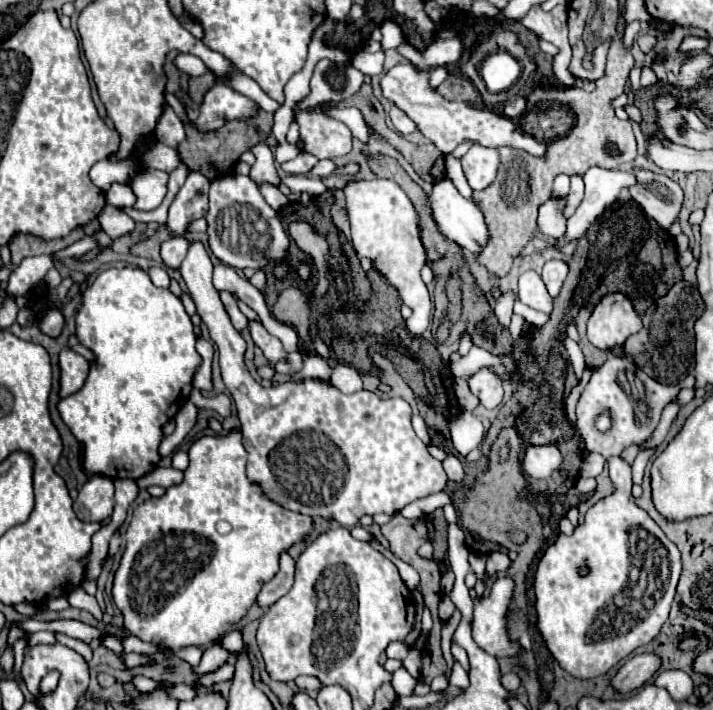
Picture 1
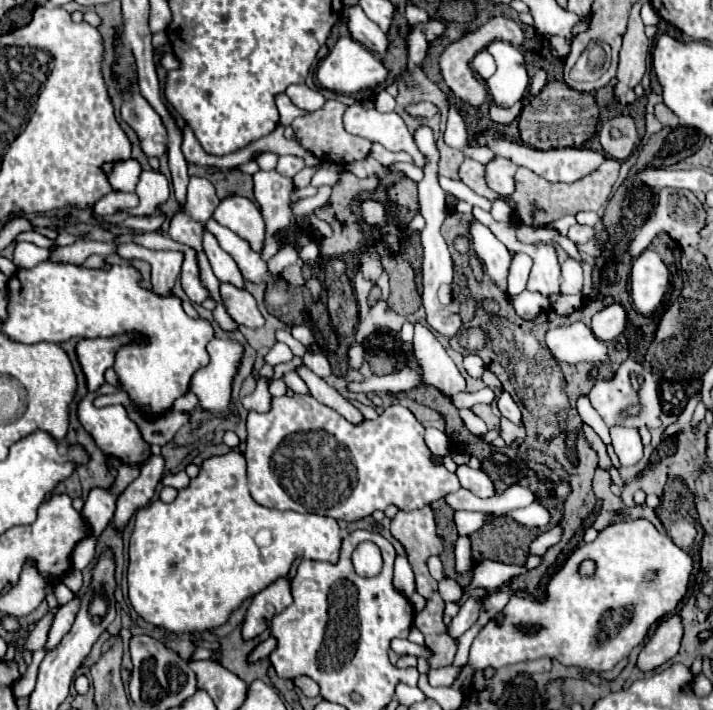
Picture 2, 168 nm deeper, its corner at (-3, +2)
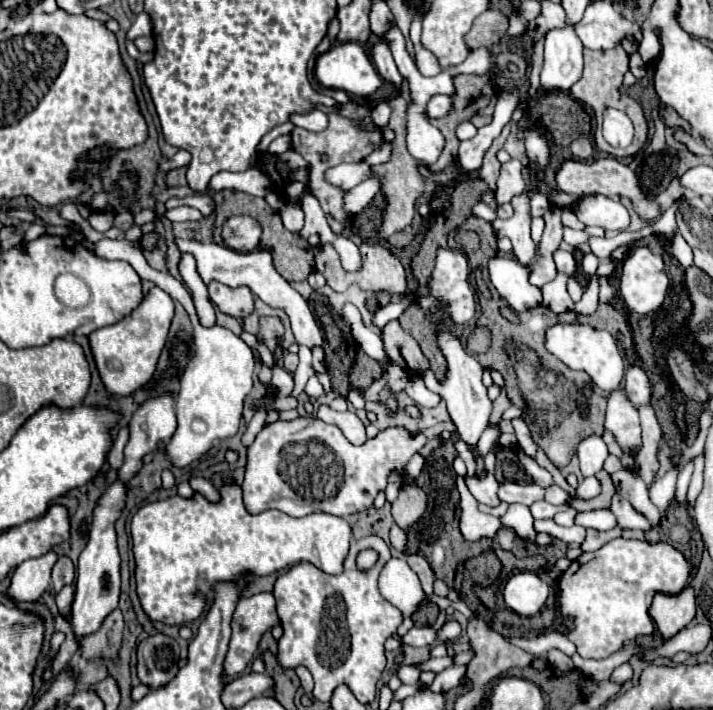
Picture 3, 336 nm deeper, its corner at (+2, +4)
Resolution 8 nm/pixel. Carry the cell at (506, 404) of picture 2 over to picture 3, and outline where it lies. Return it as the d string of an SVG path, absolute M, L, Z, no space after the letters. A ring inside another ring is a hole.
M514 419L512 423L514 423L514 429L516 429L518 447L520 447L520 449L522 449L522 451L524 451L528 457L532 457L532 459L534 459L538 445L536 445L536 441L532 439L532 433L530 433L528 425L526 425L522 419Z

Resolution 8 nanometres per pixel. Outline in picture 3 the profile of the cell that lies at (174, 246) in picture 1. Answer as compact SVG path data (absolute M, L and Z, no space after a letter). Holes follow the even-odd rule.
M160 287L150 289L150 293L144 297L144 301L122 321L96 329L90 335L90 347L100 371L100 377L106 385L108 391L118 393L118 395L130 395L136 389L140 389L154 373L160 351L164 349L166 337L168 337L168 329L170 329L170 321L174 317L174 301L172 297L162 291ZM132 319L142 319L142 323L148 327L146 331L134 331L134 329L126 329L128 321Z

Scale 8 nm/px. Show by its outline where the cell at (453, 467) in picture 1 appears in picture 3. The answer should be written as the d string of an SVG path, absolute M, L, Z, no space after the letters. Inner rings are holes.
M494 449L488 451L486 455L486 469L488 469L488 477L484 479L468 479L466 485L468 485L468 491L472 493L472 497L478 501L478 503L484 503L488 507L496 507L500 505L500 499L498 499L498 481L494 479L494 463L496 463L496 453Z

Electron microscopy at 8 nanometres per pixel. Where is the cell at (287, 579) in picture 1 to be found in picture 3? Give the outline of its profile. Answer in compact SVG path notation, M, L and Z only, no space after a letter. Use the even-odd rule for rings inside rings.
M258 593L252 597L242 597L238 601L234 617L232 617L232 637L230 637L228 653L226 653L226 659L222 665L222 685L228 683L226 677L230 679L234 675L240 675L246 669L246 665L254 659L254 651L258 647L260 637L278 623L280 623L280 619L276 615L276 601L274 601L272 593Z

